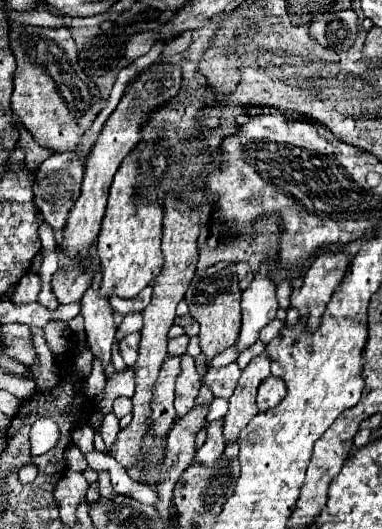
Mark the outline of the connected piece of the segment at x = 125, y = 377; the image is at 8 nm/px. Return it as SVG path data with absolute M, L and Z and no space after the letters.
M131 366L125 370L125 372L117 372L115 376L113 376L113 380L111 382L107 382L107 386L105 386L105 398L99 402L99 408L105 412L105 414L109 414L111 412L111 404L113 404L113 400L115 398L119 398L119 396L133 396L133 390L135 390L135 384L133 384L133 374L131 374Z

